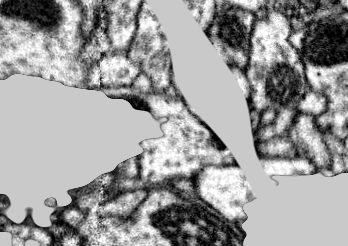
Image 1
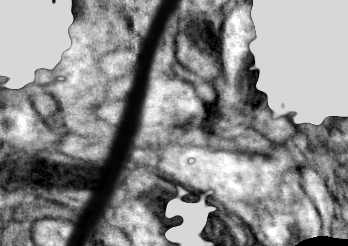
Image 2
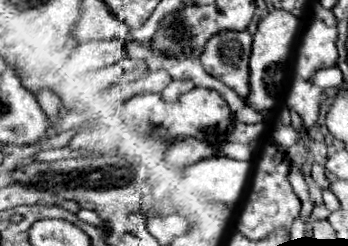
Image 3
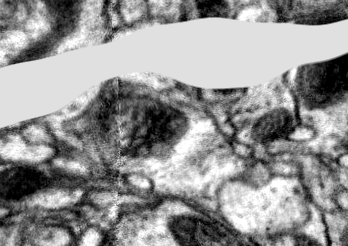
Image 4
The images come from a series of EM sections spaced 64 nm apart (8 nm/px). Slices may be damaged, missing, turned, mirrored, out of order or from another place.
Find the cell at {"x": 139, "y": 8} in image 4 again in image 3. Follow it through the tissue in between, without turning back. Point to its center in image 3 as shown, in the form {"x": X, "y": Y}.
{"x": 133, "y": 1}

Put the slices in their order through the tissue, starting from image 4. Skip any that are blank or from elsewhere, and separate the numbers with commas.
4, 1, 2, 3

